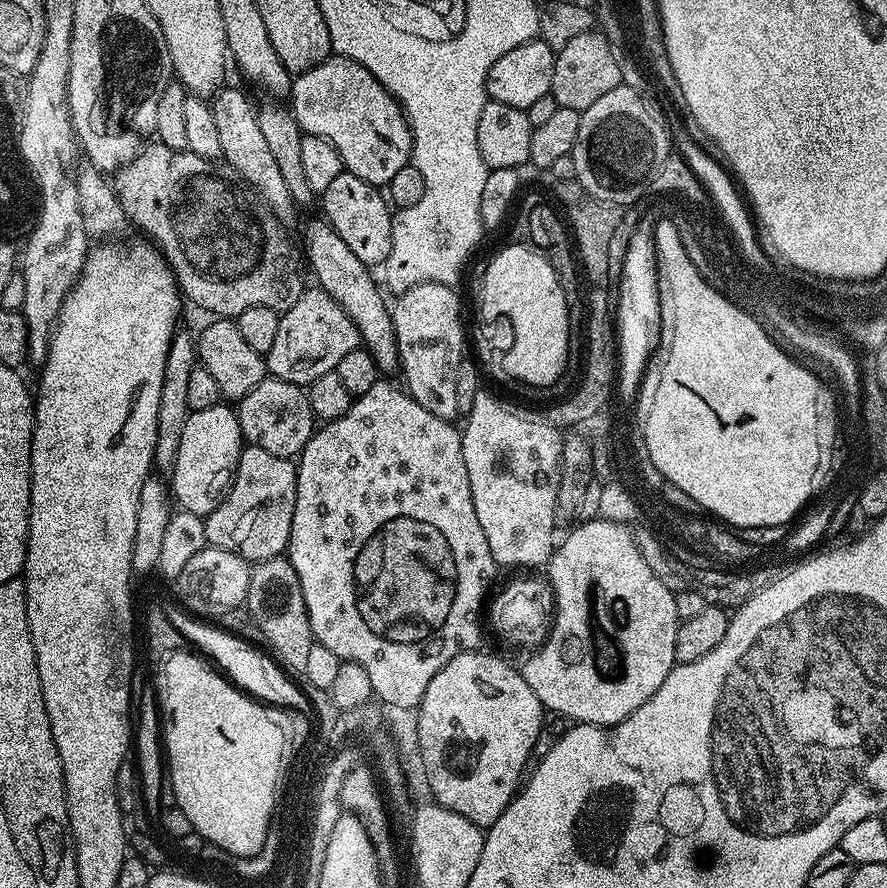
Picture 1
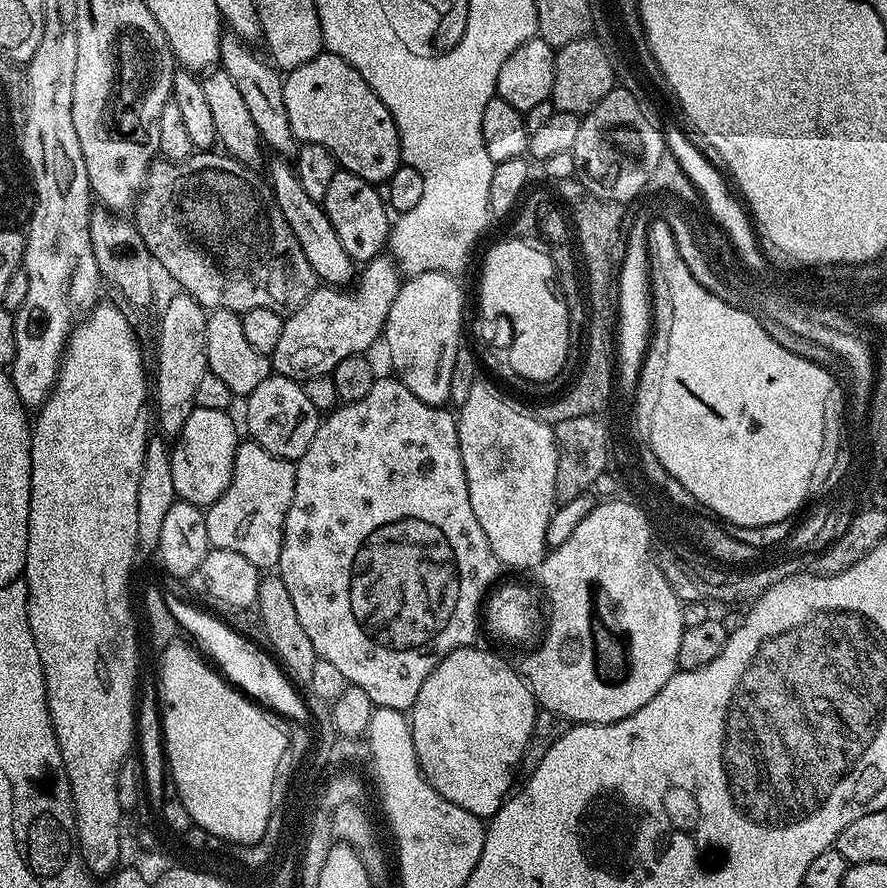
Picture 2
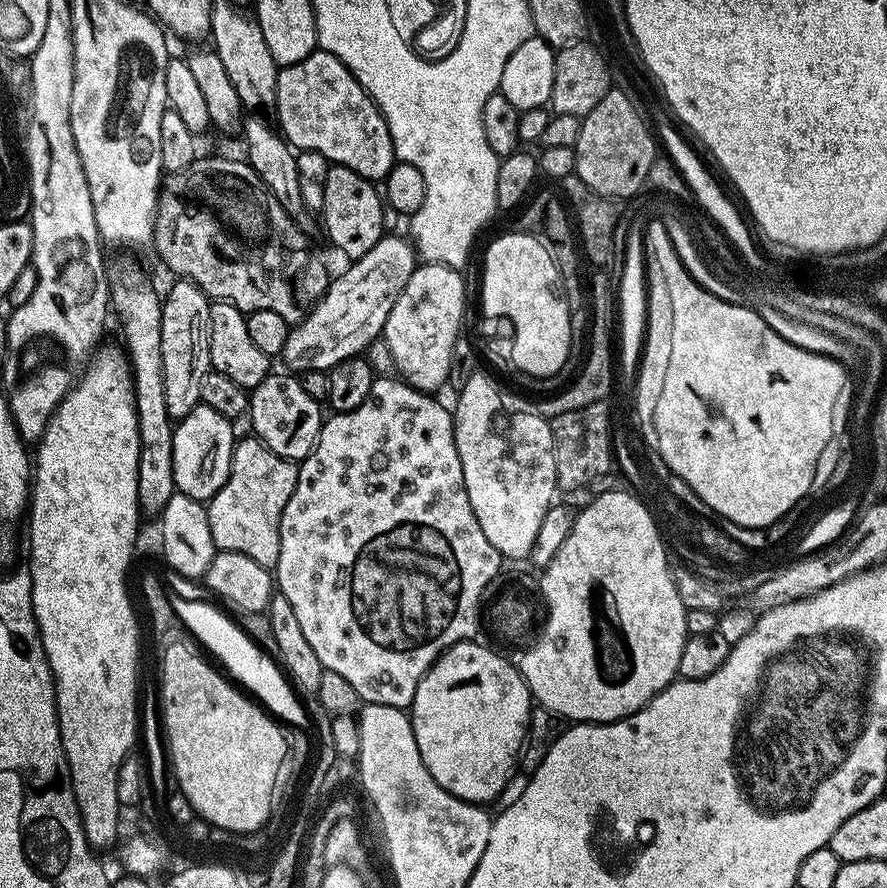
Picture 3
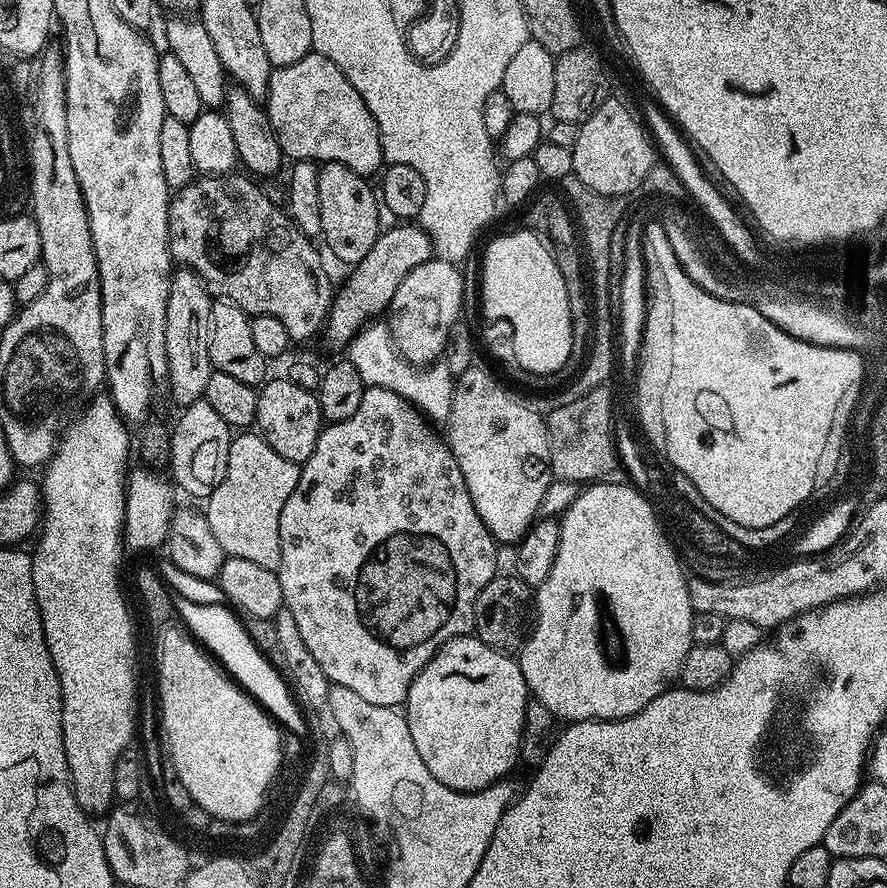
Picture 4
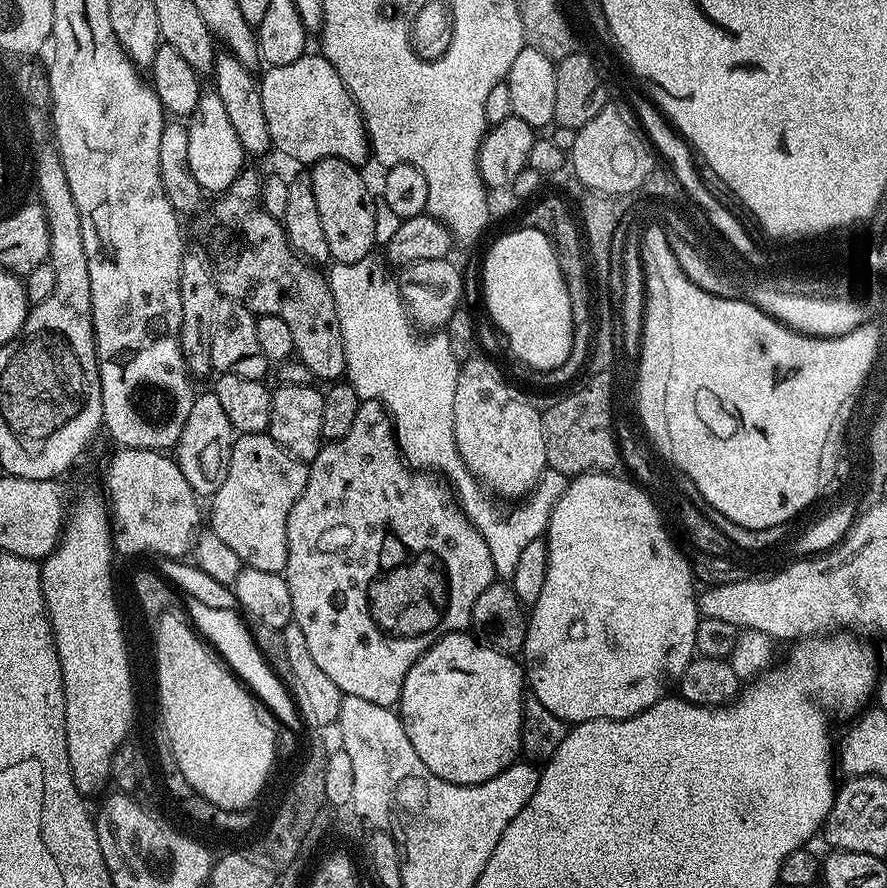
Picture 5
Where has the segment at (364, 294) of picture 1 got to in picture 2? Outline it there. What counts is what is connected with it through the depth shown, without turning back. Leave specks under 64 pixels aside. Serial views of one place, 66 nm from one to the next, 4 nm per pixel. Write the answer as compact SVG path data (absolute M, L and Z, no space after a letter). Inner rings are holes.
M272 158L268 164L266 183L272 189L272 198L278 210L282 210L282 218L286 218L290 230L294 230L294 238L298 238L298 246L302 246L302 254L306 254L306 262L310 262L317 278L328 286L351 285L358 272L357 265L350 254L346 254L346 246L342 246L338 234L334 234L334 226L330 226L323 203L310 198L310 194L302 190L295 167L287 159Z

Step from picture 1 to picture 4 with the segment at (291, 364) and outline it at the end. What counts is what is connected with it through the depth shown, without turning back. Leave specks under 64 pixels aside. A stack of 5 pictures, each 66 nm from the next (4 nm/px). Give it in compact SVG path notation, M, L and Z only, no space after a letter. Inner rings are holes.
M396 222L393 228L385 227L380 233L380 237L374 242L374 246L370 250L370 254L366 254L366 258L362 258L362 262L358 262L351 269L352 272L348 276L348 281L344 284L344 289L337 291L332 298L332 308L328 311L328 322L324 326L322 333L323 339L328 339L334 347L343 349L351 344L352 339L360 333L361 328L365 327L369 322L375 321L379 312L389 311L392 308L392 299L398 290L398 286L402 286L402 278L406 278L406 274L410 274L410 270L414 270L414 266L422 266L422 262L433 259L432 240L424 233L424 229L416 222Z

